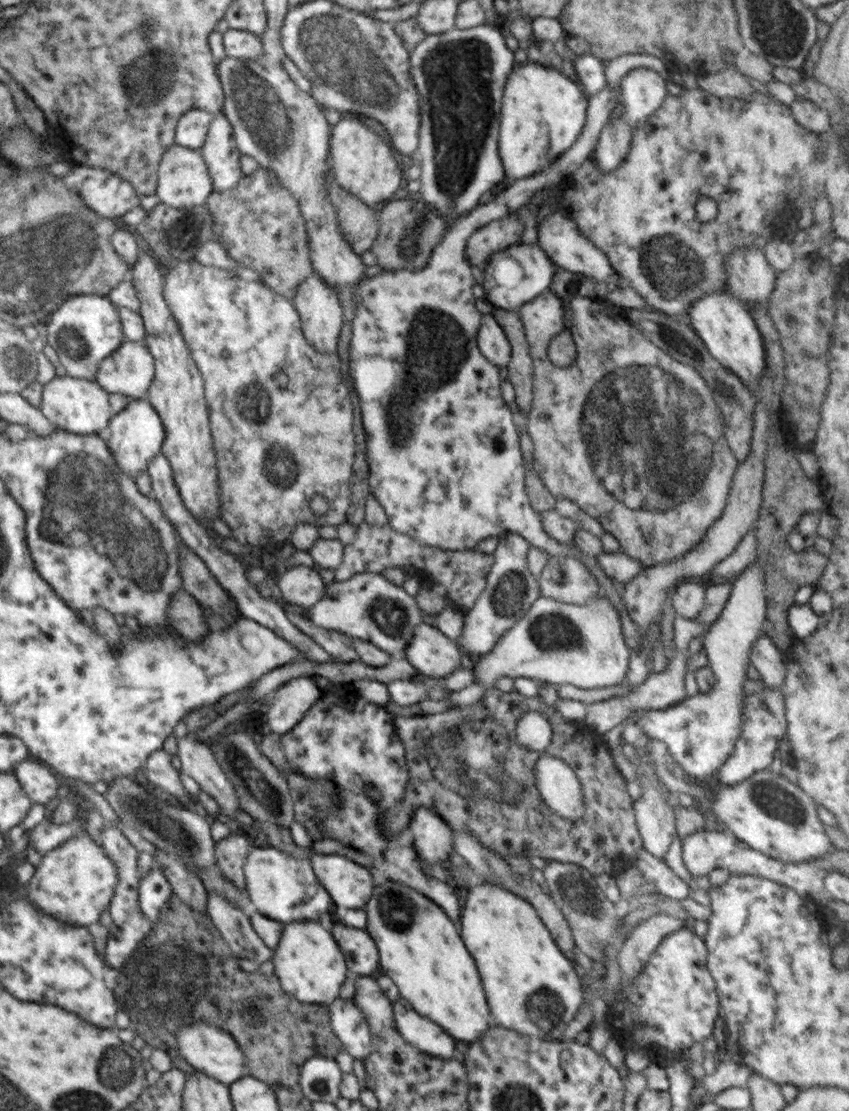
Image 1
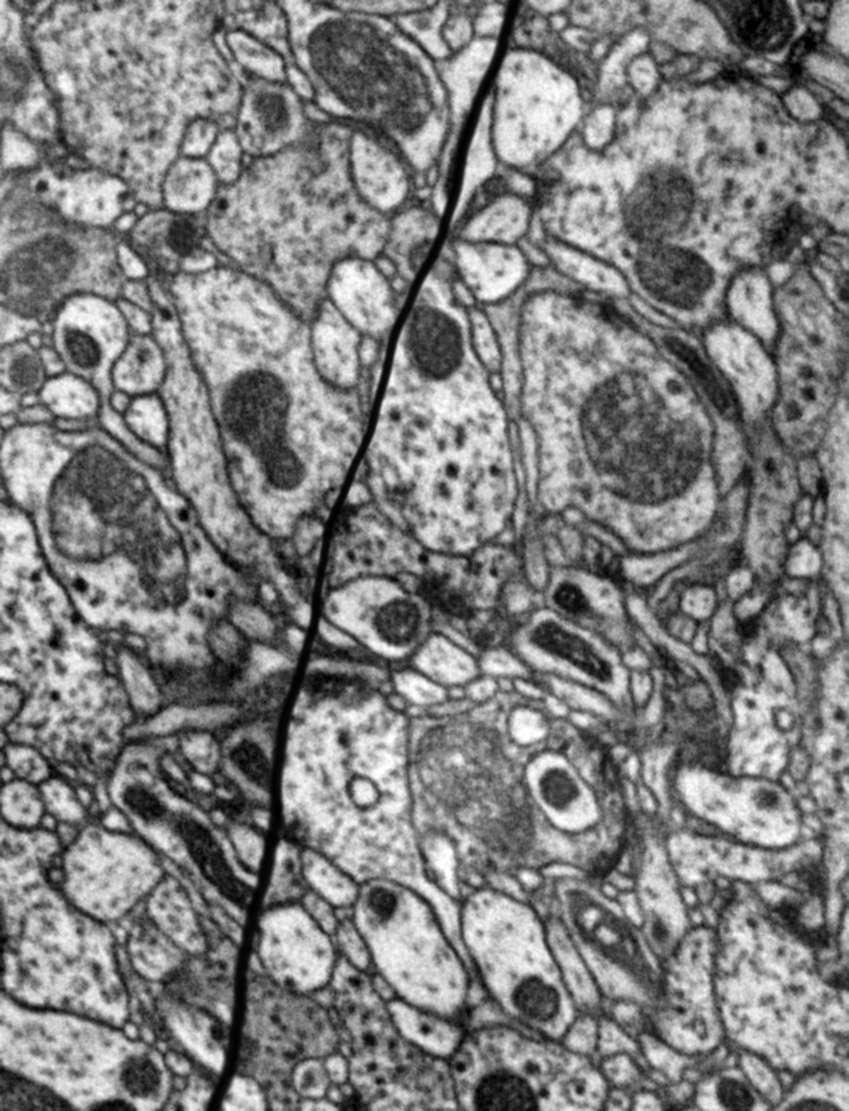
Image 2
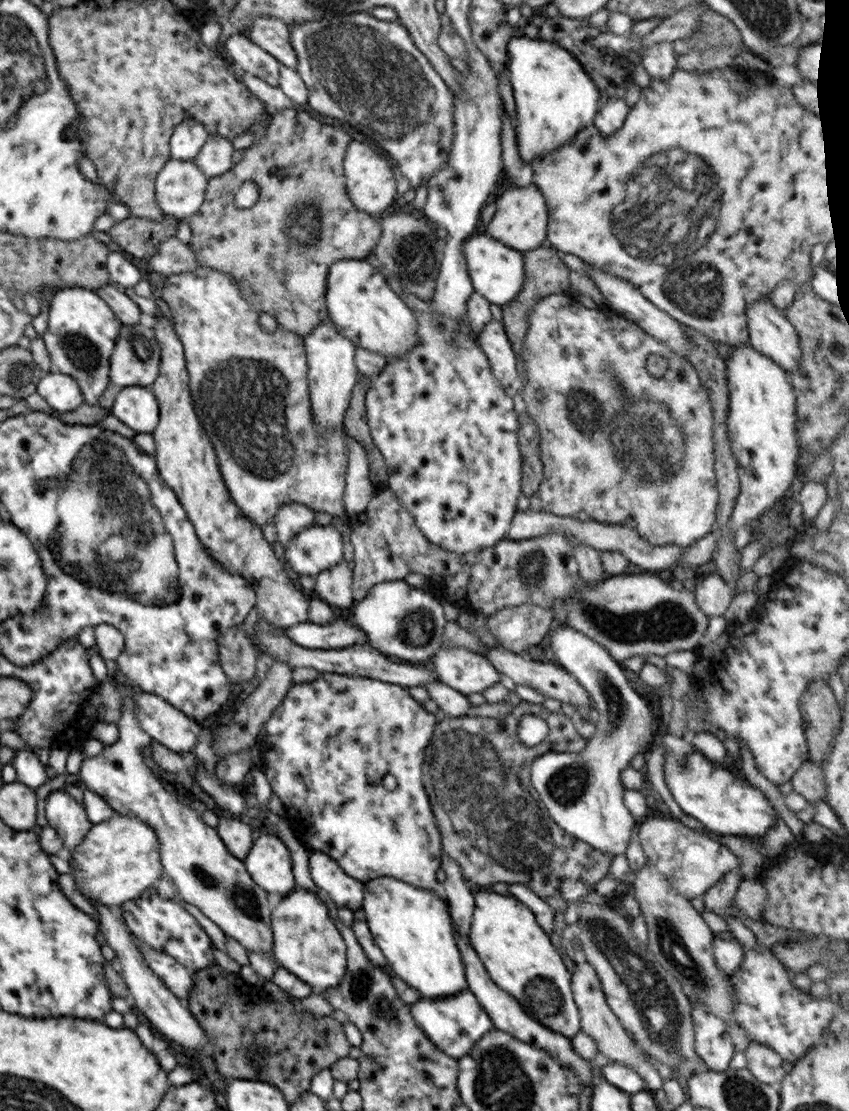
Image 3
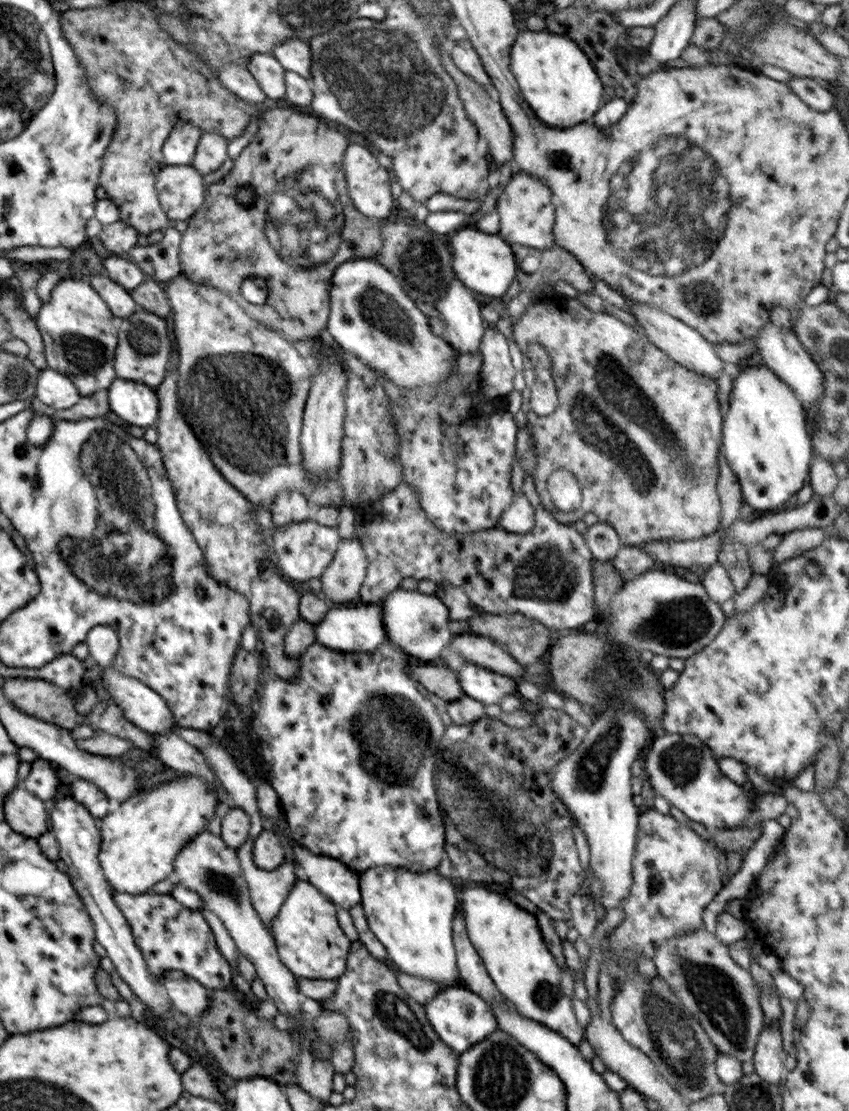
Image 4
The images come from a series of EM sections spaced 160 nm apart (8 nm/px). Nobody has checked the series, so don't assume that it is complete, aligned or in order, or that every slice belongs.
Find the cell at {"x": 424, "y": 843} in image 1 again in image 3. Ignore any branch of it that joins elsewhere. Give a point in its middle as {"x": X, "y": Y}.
{"x": 461, "y": 900}

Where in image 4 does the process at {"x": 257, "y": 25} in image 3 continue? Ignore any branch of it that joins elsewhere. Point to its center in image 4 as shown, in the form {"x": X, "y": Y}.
{"x": 295, "y": 55}

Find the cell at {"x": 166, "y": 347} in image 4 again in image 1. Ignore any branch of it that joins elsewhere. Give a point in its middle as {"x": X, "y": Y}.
{"x": 130, "y": 371}

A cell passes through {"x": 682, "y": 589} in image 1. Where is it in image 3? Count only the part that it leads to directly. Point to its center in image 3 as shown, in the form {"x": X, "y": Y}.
{"x": 714, "y": 596}

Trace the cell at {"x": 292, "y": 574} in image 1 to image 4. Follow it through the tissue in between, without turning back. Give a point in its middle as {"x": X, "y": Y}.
{"x": 344, "y": 579}

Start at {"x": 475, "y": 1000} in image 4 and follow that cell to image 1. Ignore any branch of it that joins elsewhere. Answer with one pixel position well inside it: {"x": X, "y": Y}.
{"x": 423, "y": 1034}

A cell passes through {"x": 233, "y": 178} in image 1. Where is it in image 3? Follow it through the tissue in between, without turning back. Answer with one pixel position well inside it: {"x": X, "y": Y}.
{"x": 216, "y": 159}

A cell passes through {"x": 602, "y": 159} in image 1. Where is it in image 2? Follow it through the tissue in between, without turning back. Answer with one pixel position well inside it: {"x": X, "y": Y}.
{"x": 598, "y": 127}

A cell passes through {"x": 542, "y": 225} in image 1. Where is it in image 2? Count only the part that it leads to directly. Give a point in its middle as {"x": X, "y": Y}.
{"x": 593, "y": 274}

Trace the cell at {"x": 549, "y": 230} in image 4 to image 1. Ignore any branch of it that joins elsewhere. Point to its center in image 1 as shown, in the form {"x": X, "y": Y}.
{"x": 508, "y": 232}

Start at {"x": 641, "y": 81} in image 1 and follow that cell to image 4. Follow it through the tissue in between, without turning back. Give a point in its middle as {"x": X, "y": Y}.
{"x": 675, "y": 31}

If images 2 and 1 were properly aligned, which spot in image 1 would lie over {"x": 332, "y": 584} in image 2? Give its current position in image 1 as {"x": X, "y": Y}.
{"x": 343, "y": 587}

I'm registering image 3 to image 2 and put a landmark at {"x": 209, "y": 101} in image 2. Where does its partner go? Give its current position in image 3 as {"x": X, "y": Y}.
{"x": 202, "y": 99}

